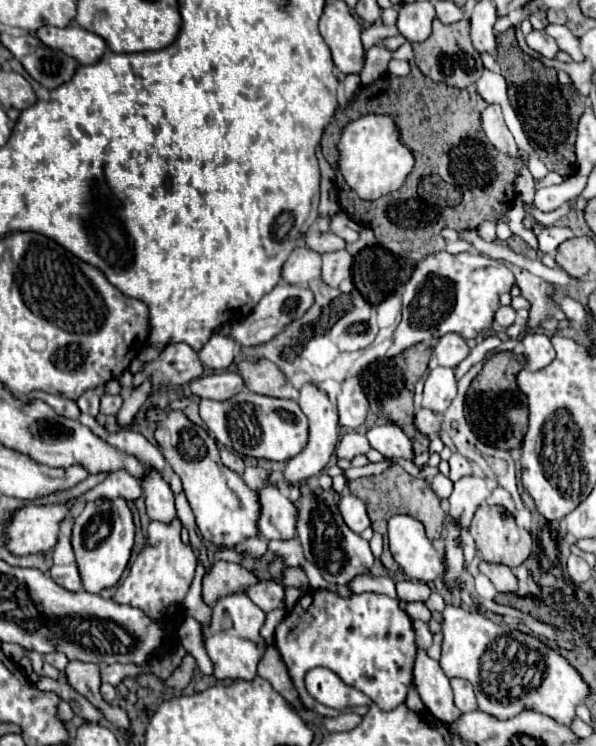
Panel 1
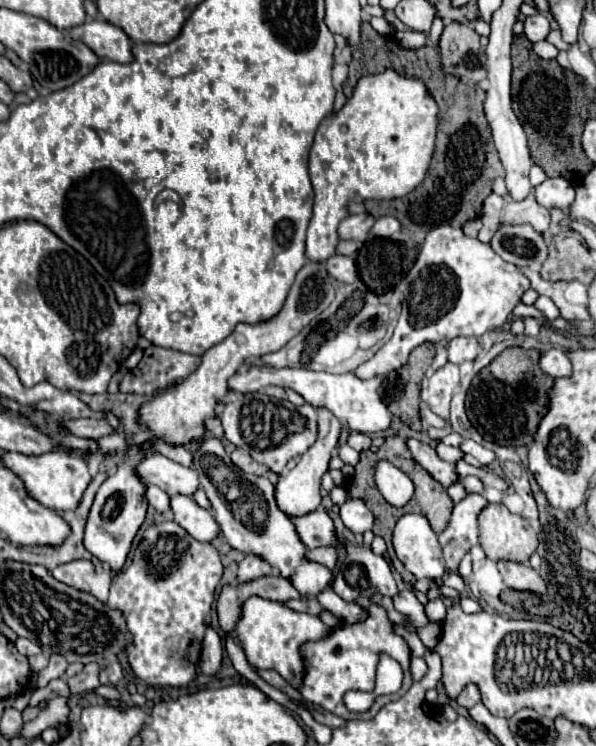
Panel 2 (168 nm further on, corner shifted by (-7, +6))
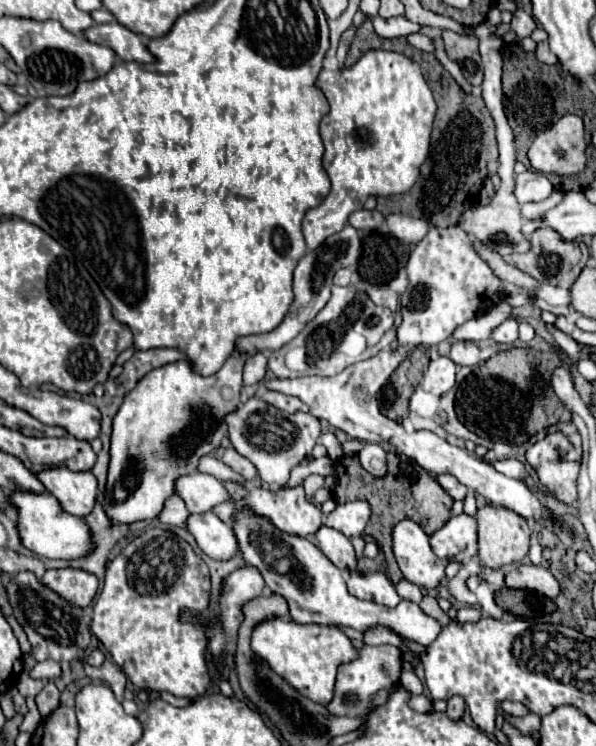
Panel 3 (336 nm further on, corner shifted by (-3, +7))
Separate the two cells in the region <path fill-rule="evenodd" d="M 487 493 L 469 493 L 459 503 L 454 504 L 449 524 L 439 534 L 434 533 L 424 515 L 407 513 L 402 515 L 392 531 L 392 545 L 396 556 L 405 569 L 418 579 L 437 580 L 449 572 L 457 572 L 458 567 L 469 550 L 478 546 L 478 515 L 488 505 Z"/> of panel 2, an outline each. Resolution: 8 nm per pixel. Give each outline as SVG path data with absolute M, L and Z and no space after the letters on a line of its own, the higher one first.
M469 493L454 504L449 524L438 536L446 561L447 573L457 572L469 550L478 546L478 515L488 505L487 493Z
M407 513L402 515L392 531L392 545L396 556L404 565L405 569L418 579L437 580L447 575L446 561L442 553L438 536L434 533L424 515Z

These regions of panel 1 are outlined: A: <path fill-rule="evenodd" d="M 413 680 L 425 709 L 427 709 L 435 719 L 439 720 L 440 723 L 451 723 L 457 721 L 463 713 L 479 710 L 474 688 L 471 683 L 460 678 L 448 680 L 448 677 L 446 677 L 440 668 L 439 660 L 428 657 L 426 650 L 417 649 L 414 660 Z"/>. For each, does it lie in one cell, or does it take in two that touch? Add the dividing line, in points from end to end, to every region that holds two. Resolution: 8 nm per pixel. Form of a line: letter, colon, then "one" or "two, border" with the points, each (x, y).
A: two, border (449, 680), (453, 703), (463, 712)

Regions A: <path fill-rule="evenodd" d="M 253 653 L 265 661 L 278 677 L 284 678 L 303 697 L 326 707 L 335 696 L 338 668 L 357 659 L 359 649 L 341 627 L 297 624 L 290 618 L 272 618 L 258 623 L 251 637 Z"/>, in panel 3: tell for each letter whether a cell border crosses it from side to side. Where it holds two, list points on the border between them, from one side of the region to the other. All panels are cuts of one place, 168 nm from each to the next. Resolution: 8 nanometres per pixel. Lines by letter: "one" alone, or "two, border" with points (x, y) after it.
A: one

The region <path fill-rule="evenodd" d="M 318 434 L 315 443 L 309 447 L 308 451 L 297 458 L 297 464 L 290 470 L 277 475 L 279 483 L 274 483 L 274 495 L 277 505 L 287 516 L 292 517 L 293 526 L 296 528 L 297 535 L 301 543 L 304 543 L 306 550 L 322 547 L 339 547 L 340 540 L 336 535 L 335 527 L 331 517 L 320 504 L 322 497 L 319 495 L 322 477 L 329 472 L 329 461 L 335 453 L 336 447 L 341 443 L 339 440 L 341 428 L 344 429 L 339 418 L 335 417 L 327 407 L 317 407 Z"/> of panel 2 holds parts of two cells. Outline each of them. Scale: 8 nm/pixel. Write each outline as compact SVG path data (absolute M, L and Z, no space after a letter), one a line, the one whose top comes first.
M323 406L317 407L316 413L318 416L318 434L315 443L309 447L308 451L298 456L295 467L277 475L276 479L279 479L279 483L277 481L274 483L277 505L281 508L281 511L290 517L309 514L310 511L319 508L322 503L322 497L319 495L322 477L329 472L329 461L331 461L336 447L342 441L342 439L339 440L339 435L341 435L341 428L344 429L344 426L339 418Z
M321 505L309 514L292 517L292 522L306 550L322 546L339 547L340 540L336 535L336 528L326 509Z

